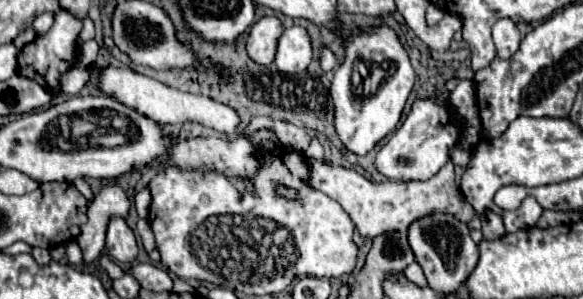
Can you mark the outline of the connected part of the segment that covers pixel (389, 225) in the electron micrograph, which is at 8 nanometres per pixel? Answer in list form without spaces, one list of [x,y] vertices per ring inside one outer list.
[[[307,158],[307,166],[309,166],[309,180],[307,180],[309,186],[335,198],[347,210],[347,214],[351,216],[357,230],[361,232],[361,236],[367,242],[371,242],[371,238],[375,238],[383,232],[389,232],[389,230],[407,230],[409,224],[413,224],[415,220],[425,218],[435,212],[451,214],[465,224],[469,224],[477,216],[475,208],[463,198],[457,182],[455,182],[455,172],[453,172],[451,160],[429,180],[423,180],[423,182],[421,180],[409,180],[409,182],[387,180],[383,184],[371,182],[355,170],[331,166],[327,162],[313,160],[313,158]]]

